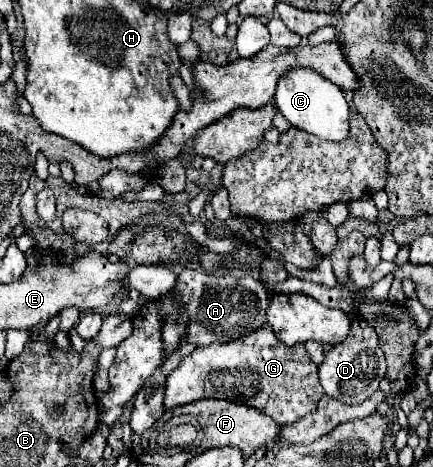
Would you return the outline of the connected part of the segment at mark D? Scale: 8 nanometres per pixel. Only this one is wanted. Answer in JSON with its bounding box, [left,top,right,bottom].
[318,317,386,405]

